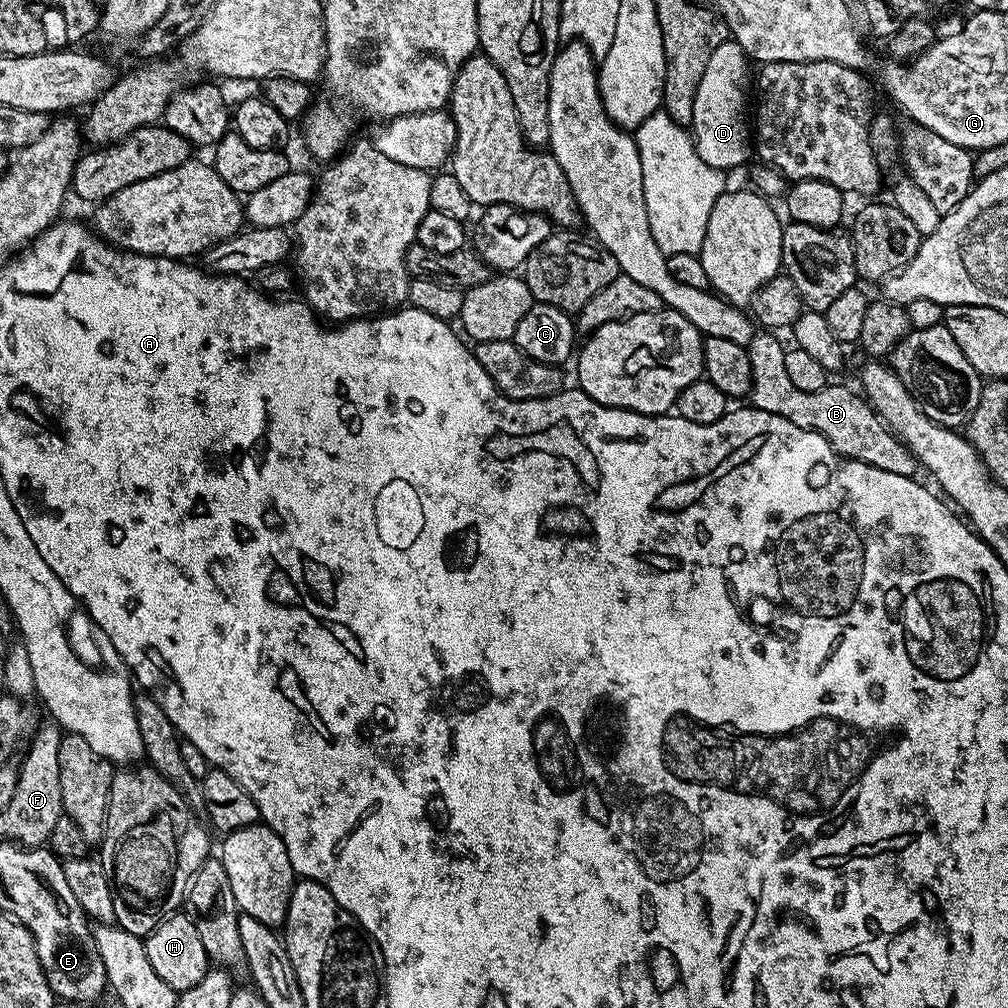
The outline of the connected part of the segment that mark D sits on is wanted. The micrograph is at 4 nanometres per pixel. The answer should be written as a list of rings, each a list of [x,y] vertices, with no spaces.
[[[733,39],[722,42],[710,62],[706,74],[698,82],[698,94],[694,98],[694,118],[690,131],[696,142],[696,149],[704,162],[721,170],[736,168],[744,164],[754,152],[754,140],[750,135],[750,100],[748,104],[748,79],[753,79],[750,61]]]

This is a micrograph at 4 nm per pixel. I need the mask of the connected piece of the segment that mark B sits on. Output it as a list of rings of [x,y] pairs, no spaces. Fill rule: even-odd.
[[[760,330],[746,345],[750,366],[752,367],[751,407],[766,410],[770,414],[778,414],[786,418],[786,422],[794,422],[794,426],[802,426],[802,430],[810,430],[822,434],[826,442],[838,456],[848,460],[866,462],[870,466],[878,466],[878,470],[890,470],[890,474],[902,474],[915,477],[918,472],[916,456],[907,444],[896,436],[896,433],[880,419],[875,408],[859,391],[851,392],[836,382],[829,383],[822,390],[798,390],[790,377],[786,375],[785,349],[776,348],[780,344],[779,335],[768,330]]]

